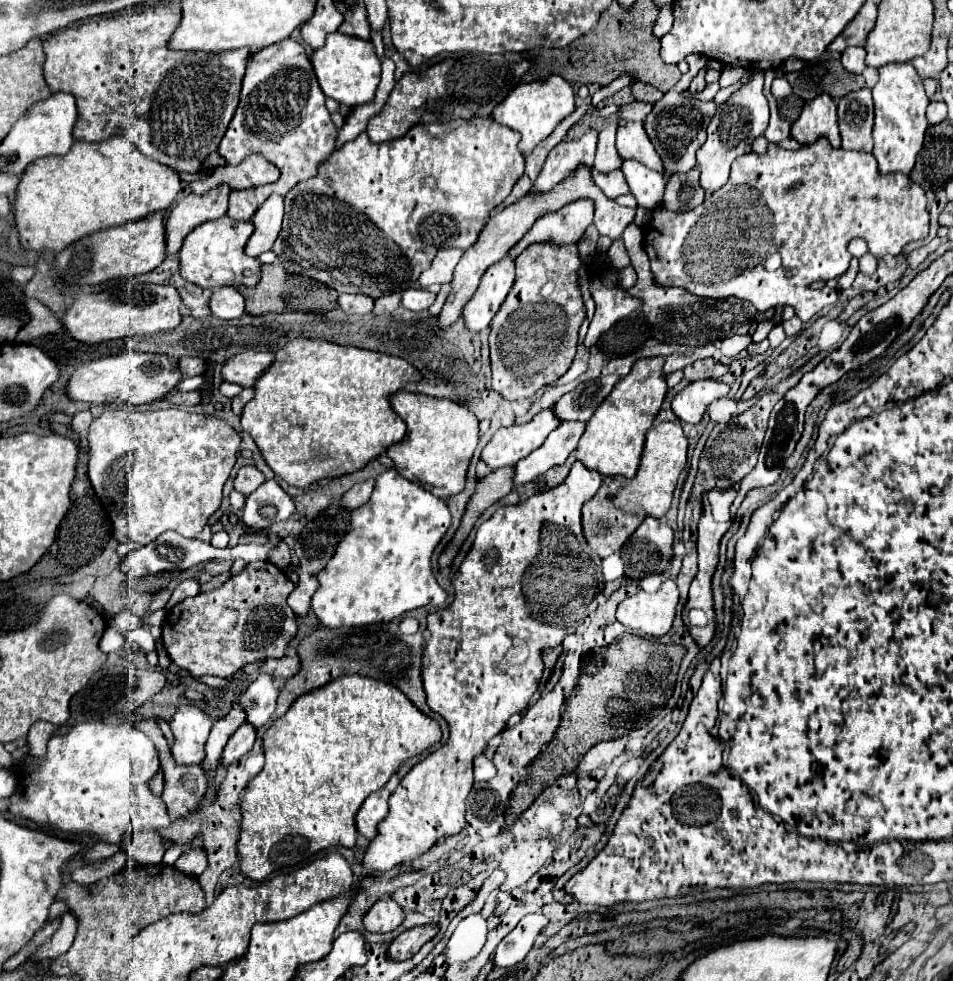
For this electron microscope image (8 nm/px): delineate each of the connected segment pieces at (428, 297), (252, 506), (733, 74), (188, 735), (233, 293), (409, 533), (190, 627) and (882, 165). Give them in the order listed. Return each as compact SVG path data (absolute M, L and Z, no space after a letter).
M408 288L402 294L402 306L408 310L426 310L434 302L434 294L428 290L418 290L418 288Z
M266 480L248 498L242 510L242 522L252 530L268 530L294 512L292 498L276 480Z
M726 66L724 70L722 70L722 76L720 76L720 86L722 88L726 88L726 86L732 86L732 84L736 84L742 76L744 76L744 68L742 66Z
M194 702L176 706L176 714L170 720L174 740L170 752L178 764L196 765L206 758L206 740L214 724L214 716Z
M234 286L216 288L210 296L210 312L222 320L234 320L244 314L244 298Z
M386 470L376 478L376 488L370 500L364 506L352 510L350 524L352 530L346 532L346 536L336 546L332 560L318 574L320 586L312 596L312 610L324 626L340 628L358 624L382 624L420 606L438 608L444 604L446 592L436 584L436 578L430 572L432 550L450 526L450 510L442 498L426 492L412 480L402 478L396 470Z
M252 562L238 576L232 576L226 584L216 590L200 592L194 598L182 600L174 606L164 620L162 640L172 662L184 670L188 670L194 678L208 674L218 678L232 678L242 666L252 662L262 662L268 658L282 658L286 644L296 636L298 624L296 614L286 604L288 594L294 590L294 584L286 578L286 574L270 562Z
M910 62L886 64L878 70L878 76L880 80L872 88L874 108L876 108L874 130L872 130L872 140L874 140L872 154L878 162L880 174L896 174L896 172L910 174L916 162L916 154L922 148L924 132L928 128L926 106L930 100L924 92L920 76L916 74Z

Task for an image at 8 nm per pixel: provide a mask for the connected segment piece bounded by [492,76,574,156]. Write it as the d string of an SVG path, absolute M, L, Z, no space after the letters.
M548 76L544 80L534 80L534 82L522 82L498 108L494 108L492 118L498 120L500 124L506 124L508 128L520 132L520 152L526 156L530 154L546 136L552 134L552 130L574 110L574 90L572 86L560 78L560 76Z

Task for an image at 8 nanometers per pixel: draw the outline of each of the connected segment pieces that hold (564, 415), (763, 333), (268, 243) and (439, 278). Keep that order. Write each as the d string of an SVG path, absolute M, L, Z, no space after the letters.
M602 376L598 380L590 380L574 388L572 392L564 394L556 406L552 408L560 422L588 422L594 410L604 402L604 398L610 394L612 386L618 382L618 376Z
M766 320L766 321L760 322L757 326L756 331L752 335L752 341L761 342L764 339L766 339L769 332L772 330L772 328L775 325L776 325L776 322L774 320Z
M272 194L268 200L264 200L264 204L256 210L256 214L252 218L256 230L246 244L248 256L256 258L262 252L272 248L272 244L278 238L278 232L282 228L282 218L284 218L284 196Z
M448 248L436 254L432 266L420 274L418 284L422 288L428 288L430 284L450 284L454 268L458 264L458 260L462 258L464 252L458 252L458 248Z

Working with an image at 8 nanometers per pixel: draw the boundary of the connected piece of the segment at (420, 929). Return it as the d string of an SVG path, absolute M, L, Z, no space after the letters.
M424 924L424 926L414 926L410 930L404 930L392 940L388 948L390 958L392 960L412 958L422 948L422 944L426 944L436 932L438 932L438 924Z

